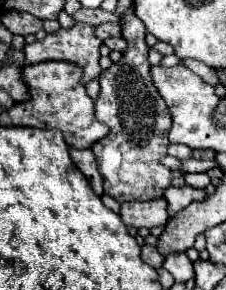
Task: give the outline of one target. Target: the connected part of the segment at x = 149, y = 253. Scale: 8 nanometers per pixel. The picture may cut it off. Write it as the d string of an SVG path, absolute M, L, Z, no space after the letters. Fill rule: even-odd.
M148 244L142 246L142 254L140 254L140 258L142 258L146 264L150 264L152 268L160 268L162 262L164 262L164 256L158 254L156 246L148 246Z

